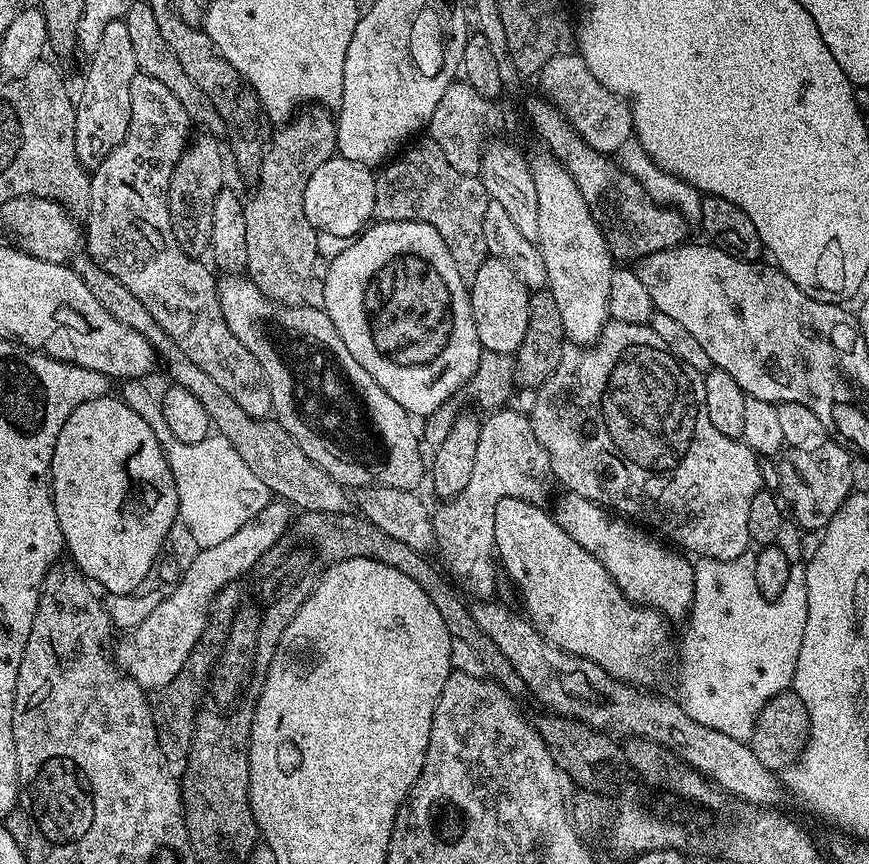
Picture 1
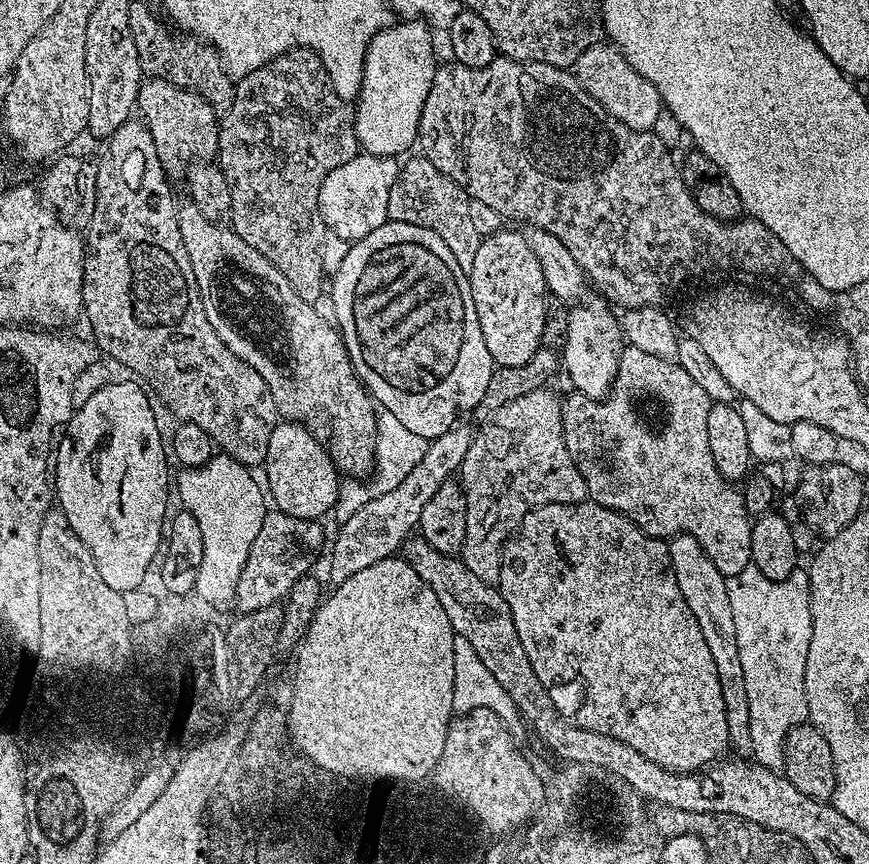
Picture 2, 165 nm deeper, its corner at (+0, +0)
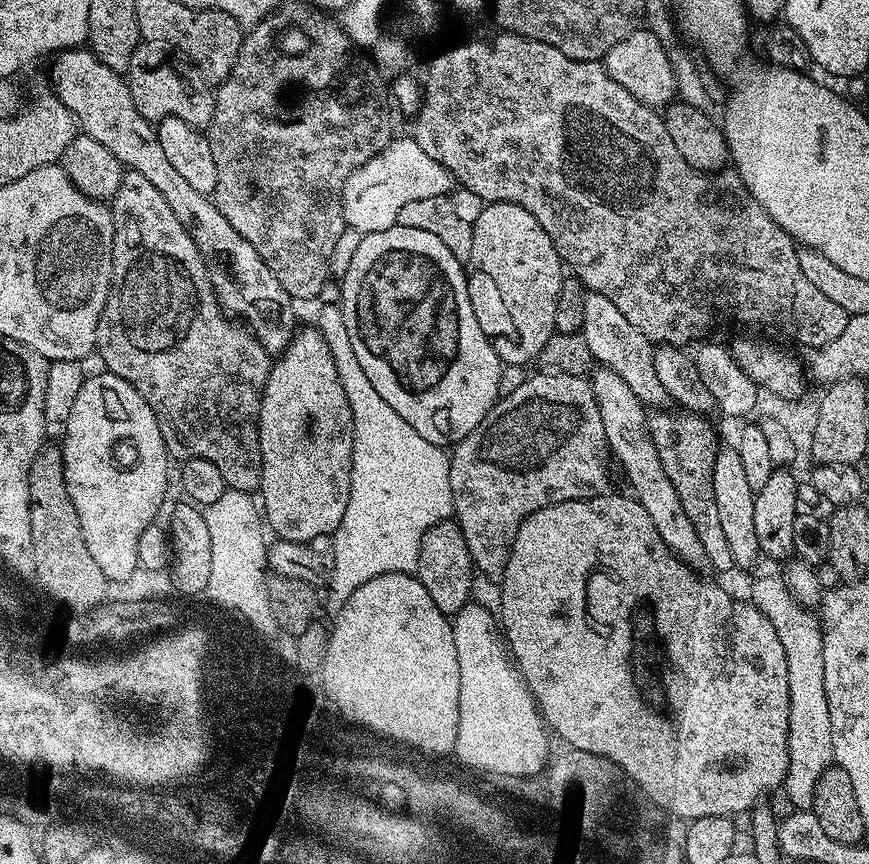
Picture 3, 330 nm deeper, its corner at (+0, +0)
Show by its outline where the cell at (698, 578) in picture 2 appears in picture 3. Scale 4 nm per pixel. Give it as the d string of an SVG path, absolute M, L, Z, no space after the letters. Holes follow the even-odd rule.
M600 366L591 373L590 383L594 390L594 398L598 402L598 414L602 414L602 426L606 430L608 452L616 455L616 460L628 478L631 495L640 503L642 510L650 514L650 522L654 522L654 530L662 542L666 542L669 550L684 564L694 569L704 570L709 567L706 550L702 550L702 541L698 539L698 530L694 530L694 522L686 515L686 506L682 506L682 498L678 498L678 490L674 490L674 482L666 474L662 466L662 458L658 458L658 450L654 446L650 427L650 412L645 404L614 374L614 370Z

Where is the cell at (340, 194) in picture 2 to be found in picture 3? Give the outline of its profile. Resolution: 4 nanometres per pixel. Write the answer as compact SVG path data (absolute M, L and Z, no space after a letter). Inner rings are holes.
M393 138L386 150L370 158L370 162L366 162L358 170L354 170L350 178L346 178L340 195L344 222L347 227L357 228L362 234L393 228L398 213L402 211L402 206L406 206L406 202L414 202L418 198L448 196L453 188L450 170L434 162L434 158L430 158L430 154L426 154L426 150L422 150L422 146L418 146L414 138Z

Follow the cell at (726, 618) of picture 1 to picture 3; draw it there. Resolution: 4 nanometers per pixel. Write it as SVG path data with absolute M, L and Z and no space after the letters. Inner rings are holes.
M779 575L760 576L752 584L751 603L766 618L770 618L778 638L786 650L786 666L790 670L790 726L788 749L790 766L782 785L791 807L796 810L811 809L818 778L827 768L833 767L830 706L826 706L826 682L822 678L822 630L819 615L792 597L788 585Z

